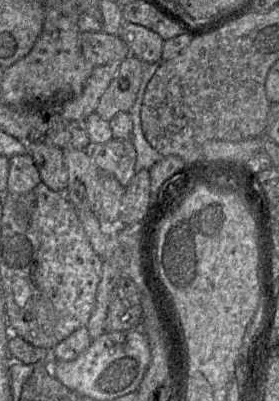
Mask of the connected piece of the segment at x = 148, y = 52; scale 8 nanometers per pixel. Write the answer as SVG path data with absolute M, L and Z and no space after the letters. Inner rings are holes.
M123 22L118 35L128 46L130 54L144 64L153 64L162 59L164 40L152 30L131 22Z

